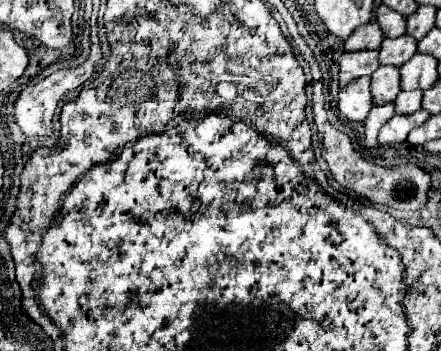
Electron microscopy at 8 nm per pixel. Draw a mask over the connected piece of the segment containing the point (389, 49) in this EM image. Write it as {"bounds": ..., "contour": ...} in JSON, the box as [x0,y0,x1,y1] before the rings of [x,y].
{"bounds":[380,36,416,66],"contour":[[[412,36],[400,38],[384,38],[380,46],[380,62],[394,62],[394,66],[402,66],[416,54],[416,40]]]}

